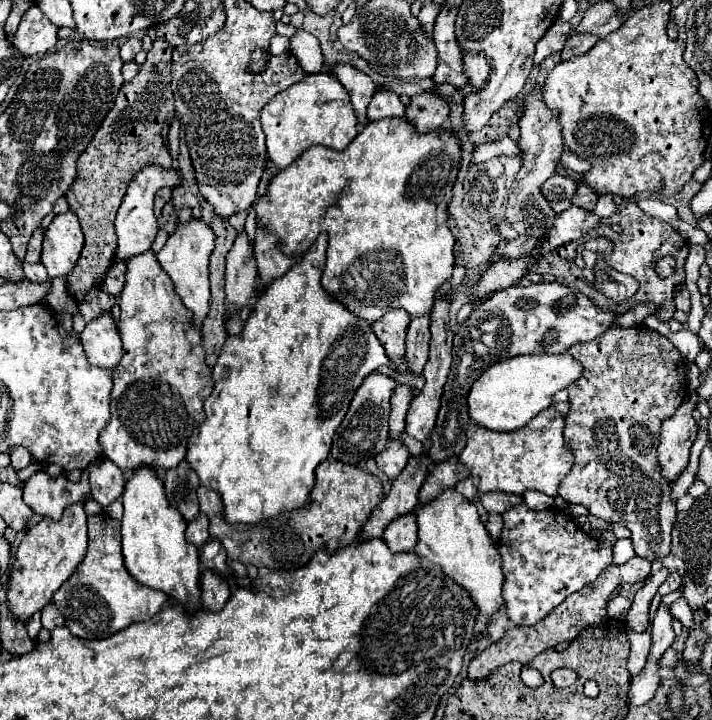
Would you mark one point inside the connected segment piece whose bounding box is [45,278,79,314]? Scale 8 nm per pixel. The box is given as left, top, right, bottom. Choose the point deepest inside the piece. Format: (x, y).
(58, 300)

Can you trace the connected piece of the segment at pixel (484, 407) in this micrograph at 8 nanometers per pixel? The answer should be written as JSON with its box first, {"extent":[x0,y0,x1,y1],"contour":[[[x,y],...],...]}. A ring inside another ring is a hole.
{"extent":[469,354,583,432],"contour":[[[521,354],[499,362],[483,372],[469,392],[471,422],[497,432],[523,428],[541,410],[551,406],[553,394],[581,378],[583,366],[569,354]]]}

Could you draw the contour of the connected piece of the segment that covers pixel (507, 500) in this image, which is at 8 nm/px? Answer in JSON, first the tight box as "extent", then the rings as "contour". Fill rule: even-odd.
{"extent":[481,492,523,514],"contour":[[[489,492],[489,494],[481,494],[481,504],[485,506],[487,512],[495,512],[495,514],[503,514],[509,508],[517,506],[523,502],[523,498],[519,494],[501,494],[501,492]]]}

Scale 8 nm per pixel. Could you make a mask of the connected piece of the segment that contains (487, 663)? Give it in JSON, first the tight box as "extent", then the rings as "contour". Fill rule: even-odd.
{"extent":[469,556,651,680],"contour":[[[637,556],[625,564],[617,564],[617,566],[611,564],[607,570],[603,570],[599,574],[599,578],[593,584],[567,596],[565,602],[561,606],[557,606],[555,610],[551,610],[549,616],[545,616],[543,620],[539,620],[533,626],[511,626],[497,644],[491,644],[487,650],[479,652],[469,664],[469,680],[485,680],[495,668],[499,668],[507,662],[517,660],[521,664],[527,664],[543,650],[555,648],[561,642],[571,642],[583,628],[587,628],[591,624],[601,624],[607,618],[605,606],[615,588],[619,588],[625,582],[643,582],[643,580],[647,580],[649,572],[651,572],[651,562],[645,558],[637,558]]]}

